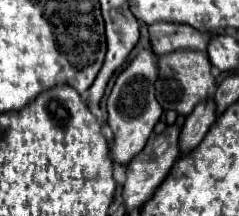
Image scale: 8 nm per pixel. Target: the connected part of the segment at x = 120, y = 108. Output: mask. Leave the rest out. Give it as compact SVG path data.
M142 50L116 78L112 92L106 100L108 110L108 126L114 132L114 144L110 154L114 162L126 166L146 144L152 128L160 120L162 108L154 96L154 82L156 82L156 56L150 50Z

